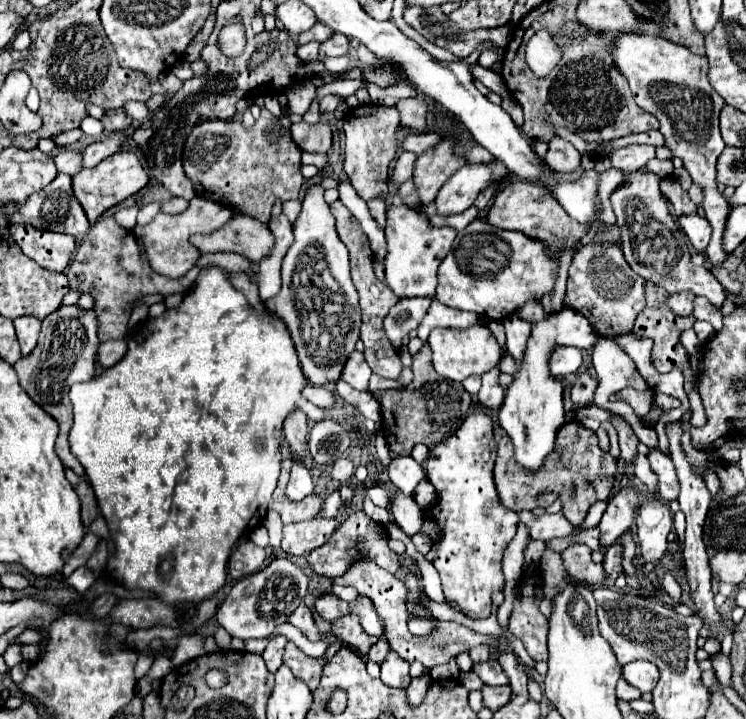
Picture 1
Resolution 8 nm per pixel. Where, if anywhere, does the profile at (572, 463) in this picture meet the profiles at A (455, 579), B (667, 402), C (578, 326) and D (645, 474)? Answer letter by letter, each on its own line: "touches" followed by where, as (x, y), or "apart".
A: touches (493, 474)
B: apart
C: touches (513, 448)
D: apart

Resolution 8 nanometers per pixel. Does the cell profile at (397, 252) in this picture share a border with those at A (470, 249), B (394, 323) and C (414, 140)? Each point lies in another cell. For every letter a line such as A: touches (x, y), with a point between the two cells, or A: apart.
A: touches (440, 264)
B: touches (417, 296)
C: apart

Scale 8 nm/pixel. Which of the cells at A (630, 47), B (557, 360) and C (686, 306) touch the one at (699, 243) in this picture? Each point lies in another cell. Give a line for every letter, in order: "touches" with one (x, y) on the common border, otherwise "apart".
A: touches (710, 234)
B: apart
C: apart

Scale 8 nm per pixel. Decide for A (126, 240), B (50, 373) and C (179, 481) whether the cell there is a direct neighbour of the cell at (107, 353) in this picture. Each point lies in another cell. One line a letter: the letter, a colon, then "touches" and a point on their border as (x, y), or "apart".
A: touches (112, 339)
B: touches (96, 351)
C: touches (121, 357)

